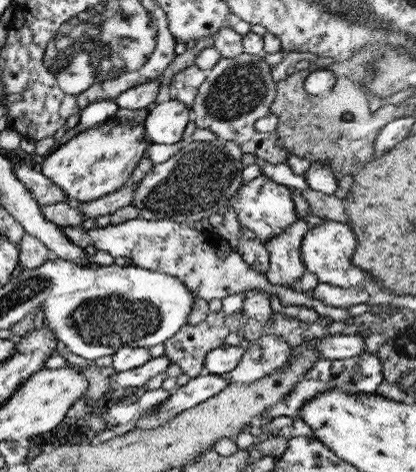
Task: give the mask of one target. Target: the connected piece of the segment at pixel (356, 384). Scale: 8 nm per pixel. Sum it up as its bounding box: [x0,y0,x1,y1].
[253,353,384,425]

